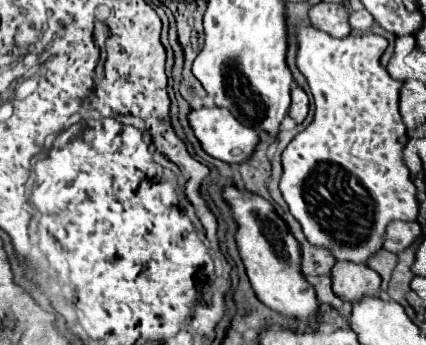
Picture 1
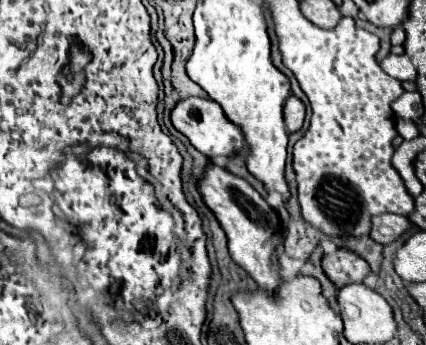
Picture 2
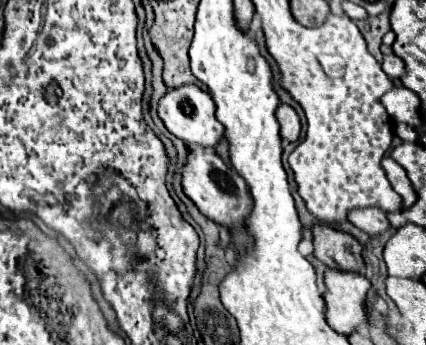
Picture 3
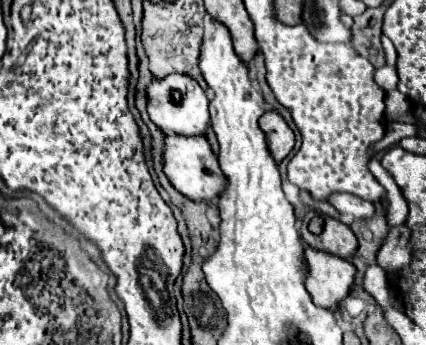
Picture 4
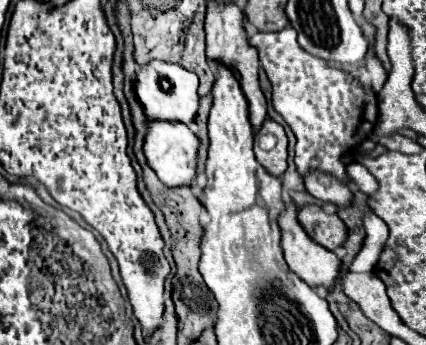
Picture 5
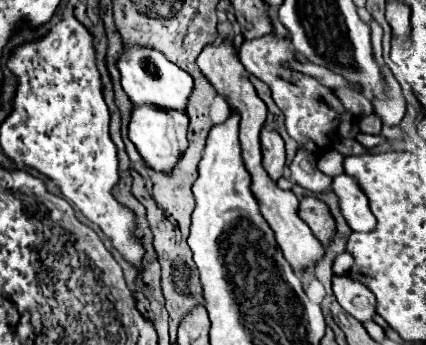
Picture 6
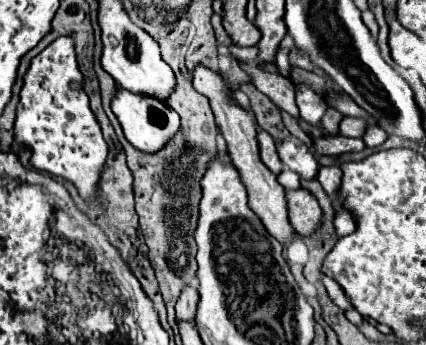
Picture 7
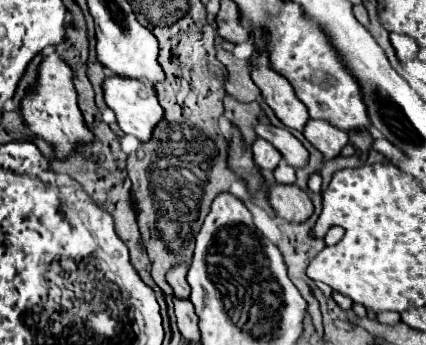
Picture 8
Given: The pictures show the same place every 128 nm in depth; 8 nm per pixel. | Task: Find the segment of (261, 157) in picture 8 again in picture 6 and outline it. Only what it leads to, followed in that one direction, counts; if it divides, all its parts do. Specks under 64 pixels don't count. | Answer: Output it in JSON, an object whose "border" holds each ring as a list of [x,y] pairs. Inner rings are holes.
{"border":[[[264,128],[260,132],[262,144],[262,166],[272,180],[278,180],[284,172],[284,140],[276,130]]]}

